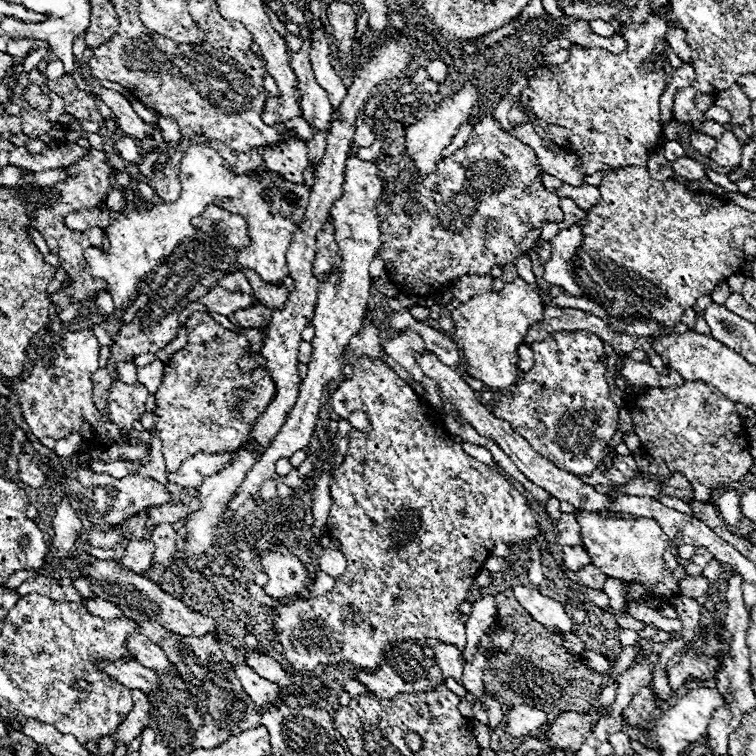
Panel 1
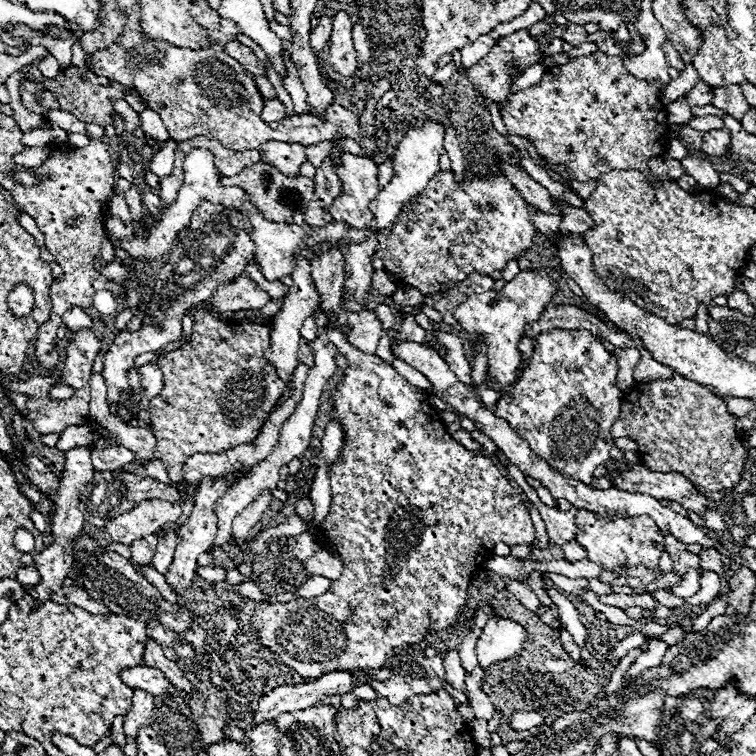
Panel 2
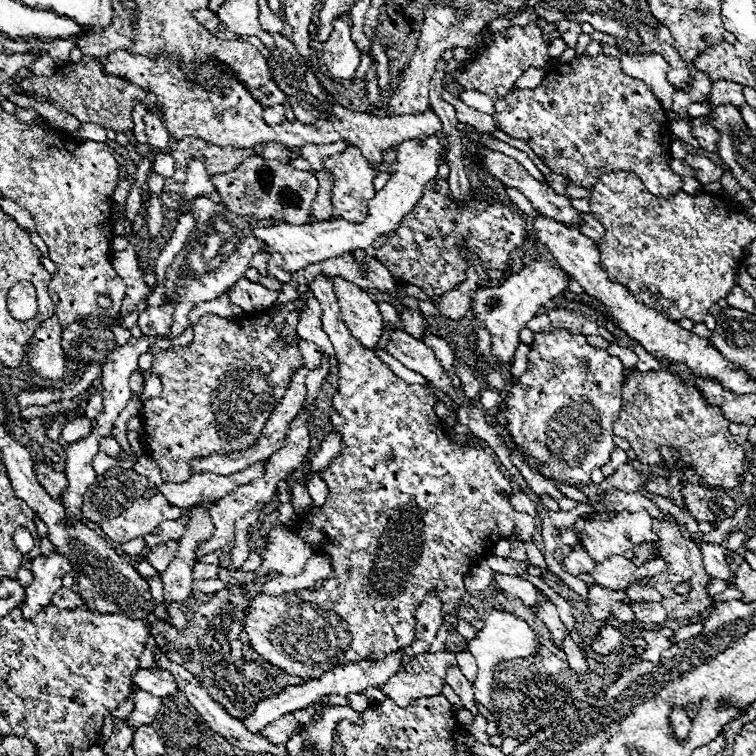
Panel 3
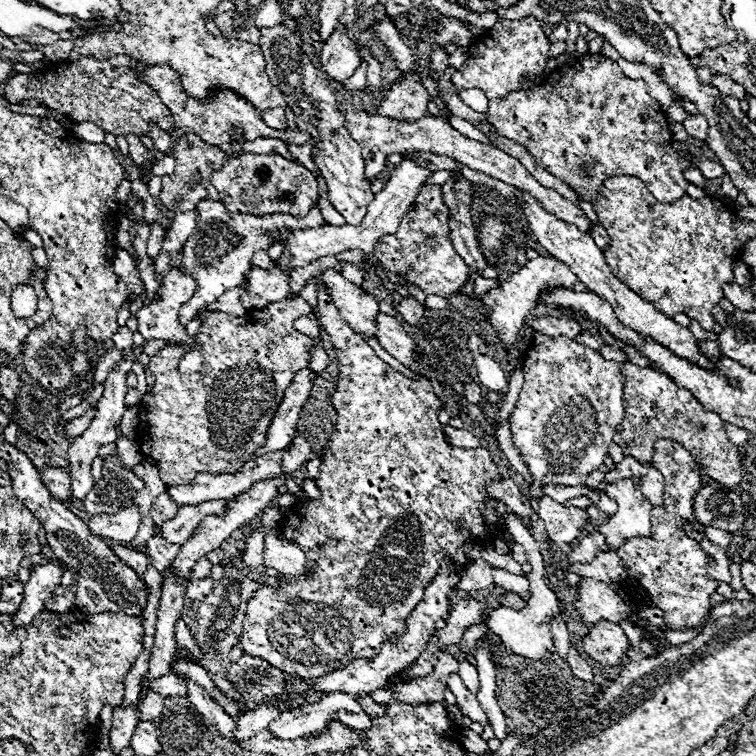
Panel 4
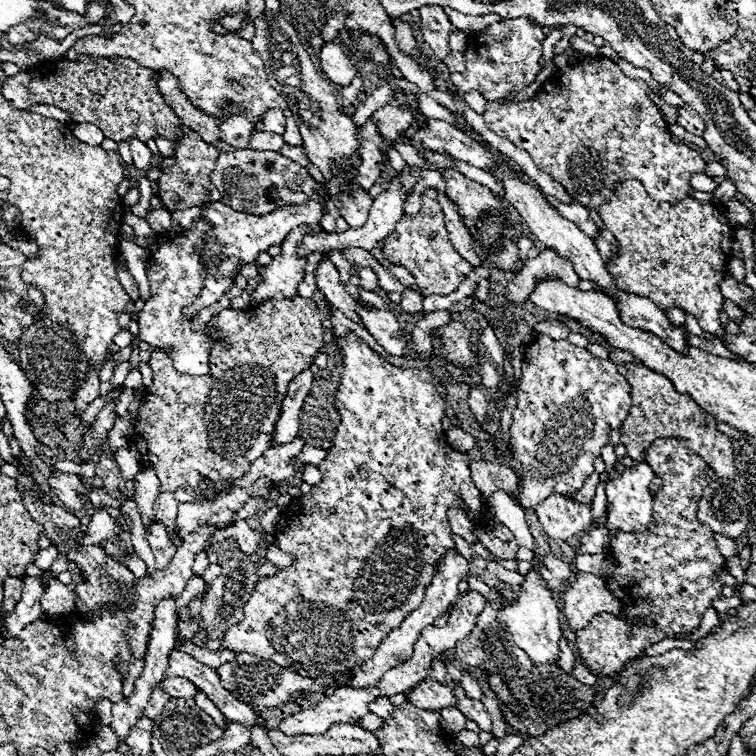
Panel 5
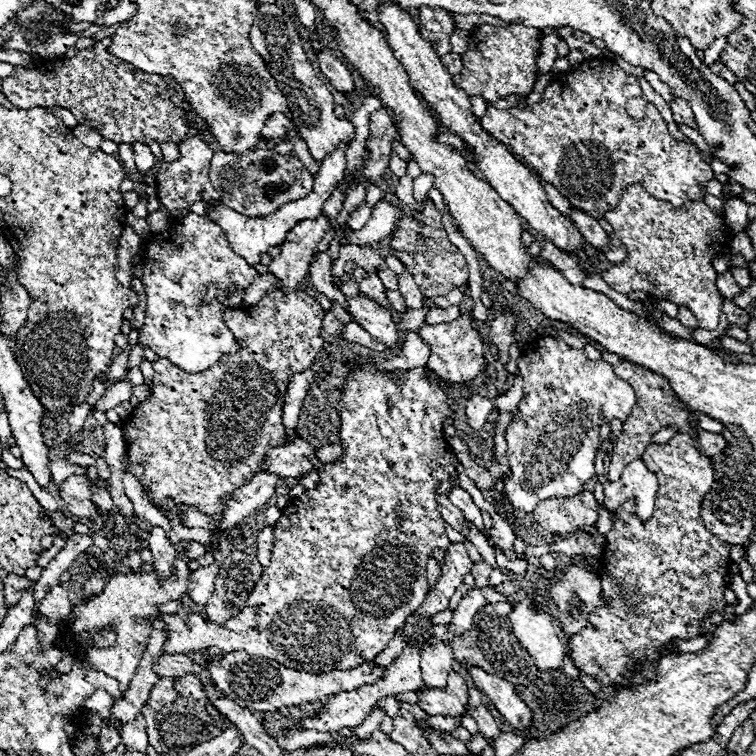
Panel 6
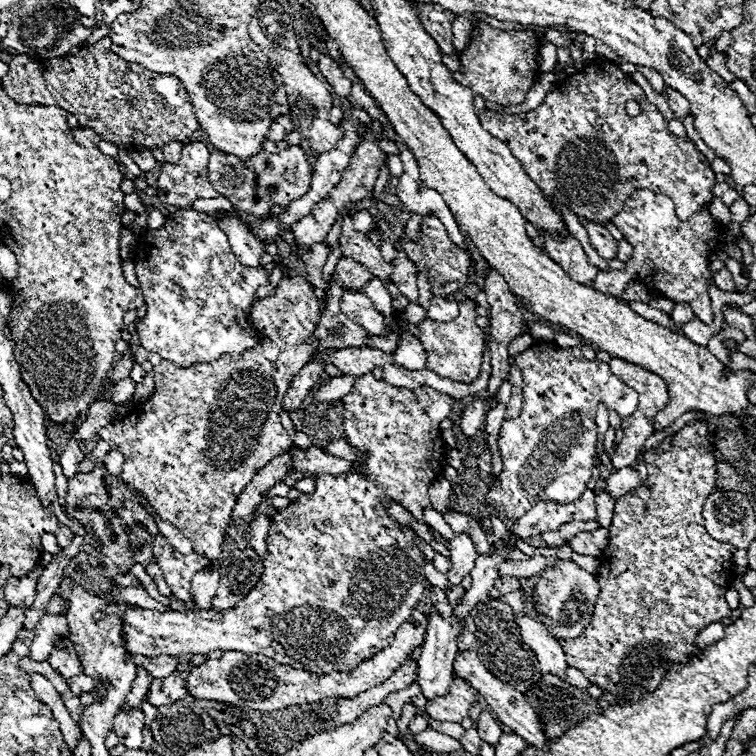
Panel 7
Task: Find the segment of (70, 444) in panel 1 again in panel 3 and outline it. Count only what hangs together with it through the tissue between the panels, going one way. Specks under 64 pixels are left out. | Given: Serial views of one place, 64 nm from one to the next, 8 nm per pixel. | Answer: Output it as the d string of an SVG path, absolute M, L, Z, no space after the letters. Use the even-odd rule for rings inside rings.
M82 416L74 422L66 422L64 428L62 428L62 434L60 434L60 444L70 446L72 442L78 442L78 440L86 438L90 434L90 430L92 430L92 422L86 416Z

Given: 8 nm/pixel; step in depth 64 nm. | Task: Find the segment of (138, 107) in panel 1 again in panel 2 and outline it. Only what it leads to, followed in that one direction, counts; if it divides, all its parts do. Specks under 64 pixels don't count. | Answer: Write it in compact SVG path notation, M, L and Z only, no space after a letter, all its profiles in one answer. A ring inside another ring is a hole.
M150 108L140 110L138 116L140 116L140 120L142 120L142 130L144 130L150 138L154 138L154 140L158 140L158 142L166 142L166 140L168 140L168 130L166 130L164 122L160 120L160 116L158 116L154 110L150 110Z

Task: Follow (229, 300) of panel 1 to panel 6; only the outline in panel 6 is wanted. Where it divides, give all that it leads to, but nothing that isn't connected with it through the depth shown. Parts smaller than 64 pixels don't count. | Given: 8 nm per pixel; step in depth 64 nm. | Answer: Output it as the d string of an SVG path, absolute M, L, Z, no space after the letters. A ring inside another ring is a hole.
M320 214L316 220L298 222L282 242L282 252L268 264L268 274L274 276L272 290L294 292L308 276L308 266L316 244L328 230L328 220Z

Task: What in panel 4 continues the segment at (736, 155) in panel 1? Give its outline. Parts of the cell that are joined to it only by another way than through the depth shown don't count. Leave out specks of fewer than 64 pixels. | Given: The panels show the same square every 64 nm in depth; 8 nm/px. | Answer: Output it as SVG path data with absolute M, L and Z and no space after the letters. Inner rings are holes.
M688 114L688 118L682 122L686 126L686 132L692 136L692 138L698 138L700 142L706 144L706 132L710 130L706 118L702 114Z

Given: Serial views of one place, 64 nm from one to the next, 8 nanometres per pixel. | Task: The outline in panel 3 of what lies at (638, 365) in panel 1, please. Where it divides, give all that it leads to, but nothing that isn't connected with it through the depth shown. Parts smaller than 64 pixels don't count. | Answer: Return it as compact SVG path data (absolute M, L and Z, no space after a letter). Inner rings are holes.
M639 344L632 347L632 350L634 350L638 356L638 364L636 364L636 368L638 368L640 372L660 372L660 370L668 372L668 366L666 366L664 362L652 358L652 356L650 356L650 354L648 354L648 352L646 352L646 350Z

